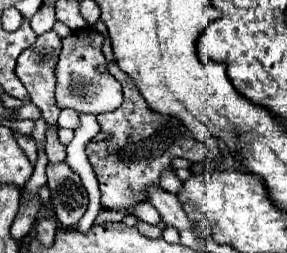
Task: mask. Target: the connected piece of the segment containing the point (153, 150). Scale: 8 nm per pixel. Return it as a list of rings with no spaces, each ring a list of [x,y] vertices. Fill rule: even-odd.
[[[108,64],[108,72],[118,72],[118,82],[124,88],[124,102],[116,112],[100,116],[102,132],[110,132],[112,138],[104,142],[88,142],[86,154],[100,182],[102,208],[106,210],[128,210],[138,202],[146,200],[146,190],[150,184],[160,184],[160,174],[170,166],[174,156],[182,156],[188,162],[208,162],[210,150],[204,142],[192,138],[188,128],[170,116],[160,116],[136,90],[132,78],[118,68],[118,64]]]

